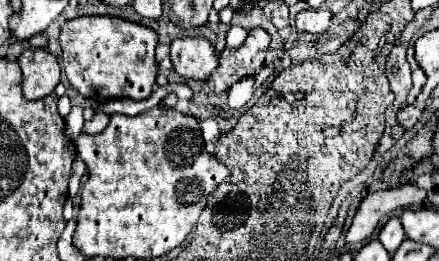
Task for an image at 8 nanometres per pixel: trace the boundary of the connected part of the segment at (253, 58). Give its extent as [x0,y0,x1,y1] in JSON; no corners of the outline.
[212,29,270,93]

